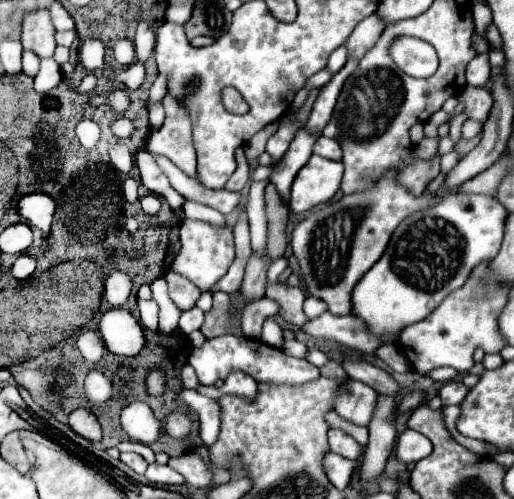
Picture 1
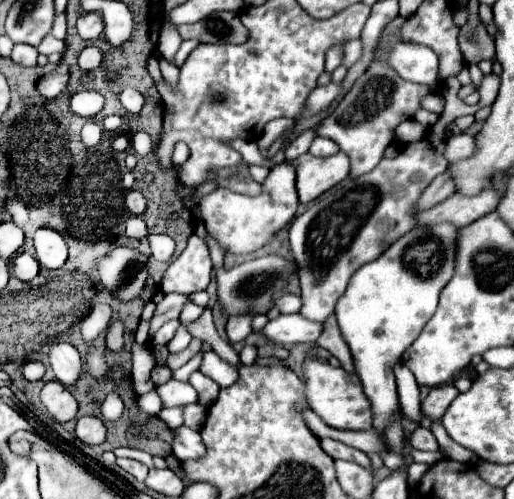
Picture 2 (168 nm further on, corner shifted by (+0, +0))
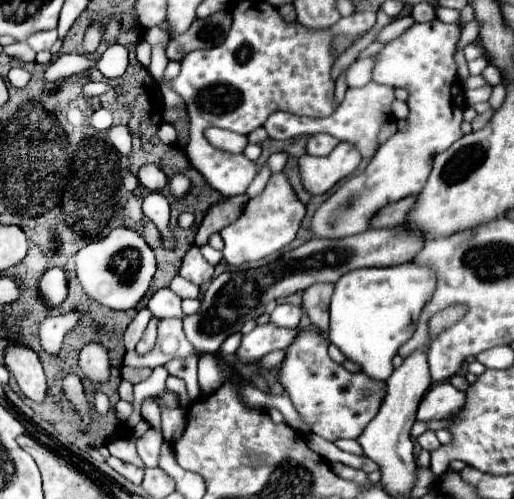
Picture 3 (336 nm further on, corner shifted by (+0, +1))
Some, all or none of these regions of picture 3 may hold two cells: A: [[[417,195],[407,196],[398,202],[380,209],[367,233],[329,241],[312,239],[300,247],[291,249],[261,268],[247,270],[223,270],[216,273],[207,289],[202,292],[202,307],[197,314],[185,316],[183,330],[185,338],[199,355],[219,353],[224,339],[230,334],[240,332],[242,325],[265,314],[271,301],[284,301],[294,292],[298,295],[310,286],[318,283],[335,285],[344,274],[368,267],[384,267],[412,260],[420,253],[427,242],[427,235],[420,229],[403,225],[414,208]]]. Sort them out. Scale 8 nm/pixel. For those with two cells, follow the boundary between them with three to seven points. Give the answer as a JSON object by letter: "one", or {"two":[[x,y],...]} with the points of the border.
{"A":{"two":[[402,224],[374,227],[372,229]]}}

